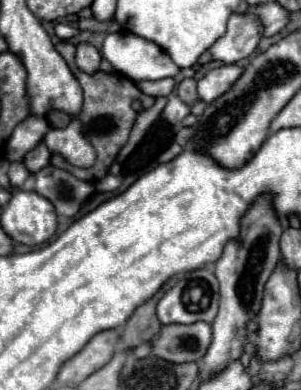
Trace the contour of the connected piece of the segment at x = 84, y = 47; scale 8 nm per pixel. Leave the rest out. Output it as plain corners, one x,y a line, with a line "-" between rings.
78,44
76,50
76,64
86,74
96,74
100,66
100,52
90,44

